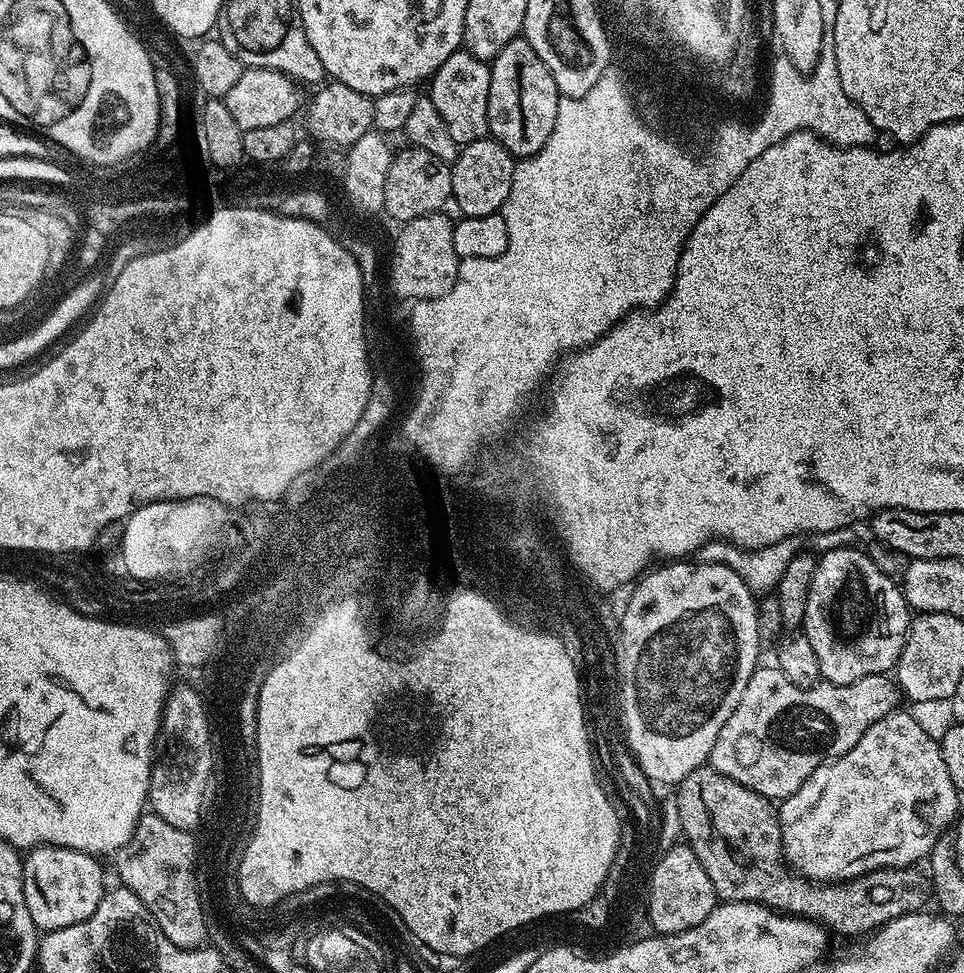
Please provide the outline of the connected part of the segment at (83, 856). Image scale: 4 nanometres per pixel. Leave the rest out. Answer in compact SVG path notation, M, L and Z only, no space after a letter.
M41 844L39 848L31 849L23 857L23 862L26 910L30 910L30 918L34 918L34 926L41 933L74 926L98 910L106 883L97 857L73 848Z

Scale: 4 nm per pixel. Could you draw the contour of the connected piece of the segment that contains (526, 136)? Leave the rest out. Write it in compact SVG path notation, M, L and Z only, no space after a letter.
M511 40L490 64L490 102L488 103L488 130L491 139L510 153L513 158L538 154L554 130L558 118L558 102L561 94L556 88L546 62L534 54L527 40Z

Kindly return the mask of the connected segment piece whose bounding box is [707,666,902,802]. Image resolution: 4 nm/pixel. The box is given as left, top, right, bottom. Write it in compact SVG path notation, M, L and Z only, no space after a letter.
M757 667L756 672L750 678L750 682L746 682L746 690L742 690L742 698L738 698L738 706L734 706L734 714L730 714L730 718L726 718L726 726L722 726L722 730L718 730L718 738L714 738L714 746L710 750L707 763L718 774L722 774L726 778L734 778L734 782L762 794L767 800L773 802L783 802L786 798L790 798L794 794L794 790L798 790L798 786L802 786L802 782L806 782L806 778L810 778L814 774L814 770L818 770L818 766L822 766L827 760L835 760L837 756L849 752L858 742L858 738L862 738L862 734L866 734L866 730L870 730L870 726L874 726L874 722L886 718L886 714L897 711L901 707L900 685L888 674L883 676L870 674L866 678L858 678L858 682L850 682L849 684L821 682L814 687L800 688L786 679L780 672L779 667L771 667Z

